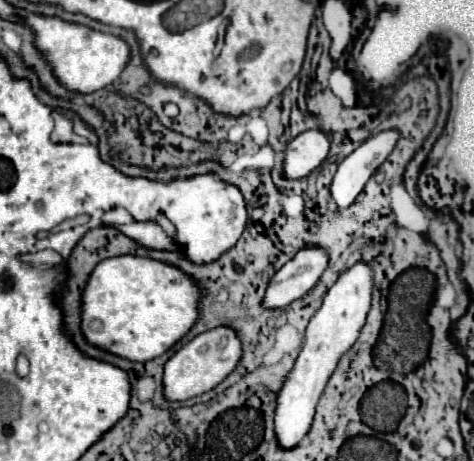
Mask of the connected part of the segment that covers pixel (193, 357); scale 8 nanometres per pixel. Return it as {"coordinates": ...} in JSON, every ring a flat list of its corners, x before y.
{"coordinates":[[214,328,204,334,198,334,188,344,184,344,166,364,164,364,164,376,162,376,162,396,166,402,180,402,194,396,200,396,208,390,212,390,218,382,222,382,238,364,242,356,242,348,238,338,230,334,230,330]]}

